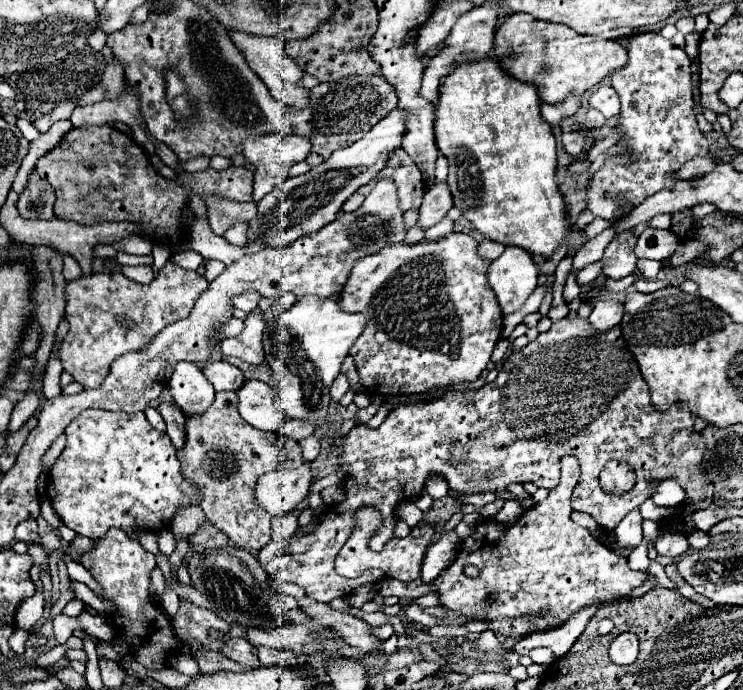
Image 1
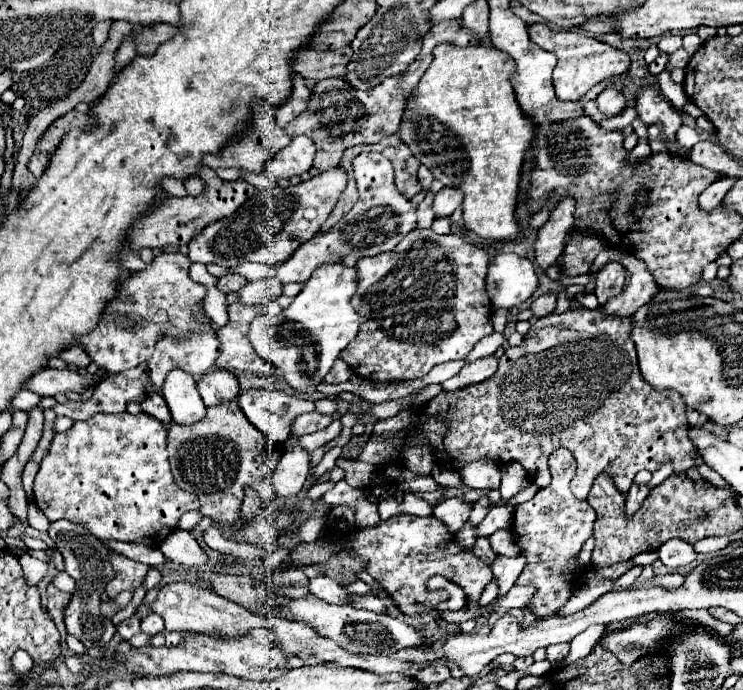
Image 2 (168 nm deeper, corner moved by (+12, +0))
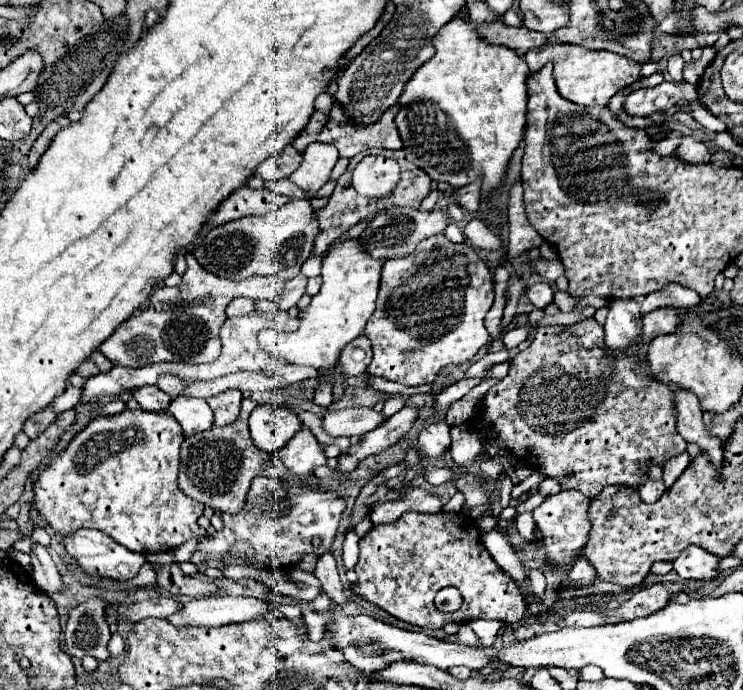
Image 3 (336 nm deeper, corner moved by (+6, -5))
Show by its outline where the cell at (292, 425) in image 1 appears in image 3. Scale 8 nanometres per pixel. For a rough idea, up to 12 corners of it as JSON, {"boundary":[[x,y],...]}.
{"boundary":[[370,407],[328,411],[322,429],[332,435],[364,435],[384,423]]}

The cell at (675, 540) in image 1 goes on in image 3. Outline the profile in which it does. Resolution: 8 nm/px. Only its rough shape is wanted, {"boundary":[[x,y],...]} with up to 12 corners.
{"boundary":[[686,547],[674,571],[690,579],[714,579],[718,557]]}

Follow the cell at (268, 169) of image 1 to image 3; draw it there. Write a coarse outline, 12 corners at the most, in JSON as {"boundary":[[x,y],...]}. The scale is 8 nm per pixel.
{"boundary":[[310,143],[288,177],[316,193],[338,161],[334,145]]}

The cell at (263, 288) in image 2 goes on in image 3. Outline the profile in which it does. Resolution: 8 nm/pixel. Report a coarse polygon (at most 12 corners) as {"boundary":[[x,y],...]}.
{"boundary":[[306,277],[284,281],[280,309],[288,311],[306,293]]}

